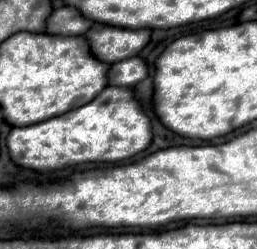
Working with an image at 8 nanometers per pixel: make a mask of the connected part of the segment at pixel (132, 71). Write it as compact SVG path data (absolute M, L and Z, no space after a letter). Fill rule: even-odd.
M131 57L125 61L113 63L107 73L109 85L115 85L115 87L135 87L145 77L147 77L147 63L141 57Z

